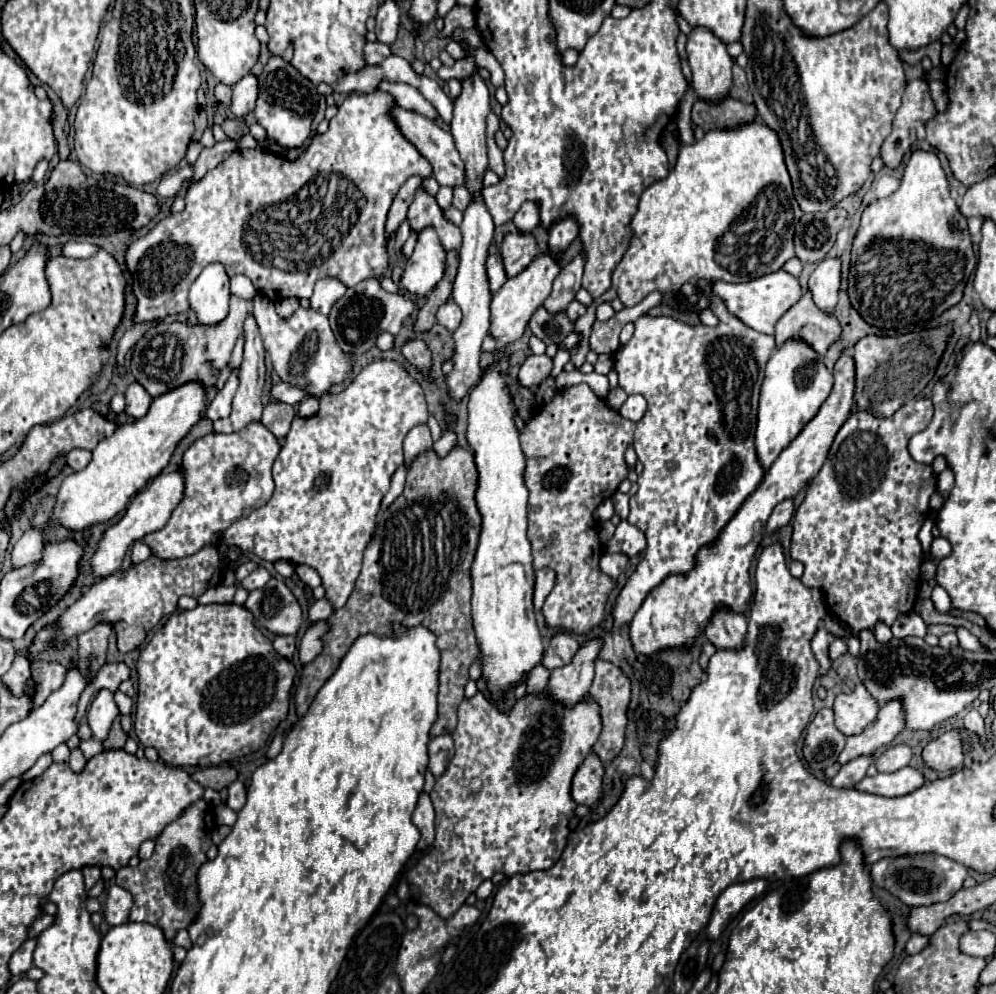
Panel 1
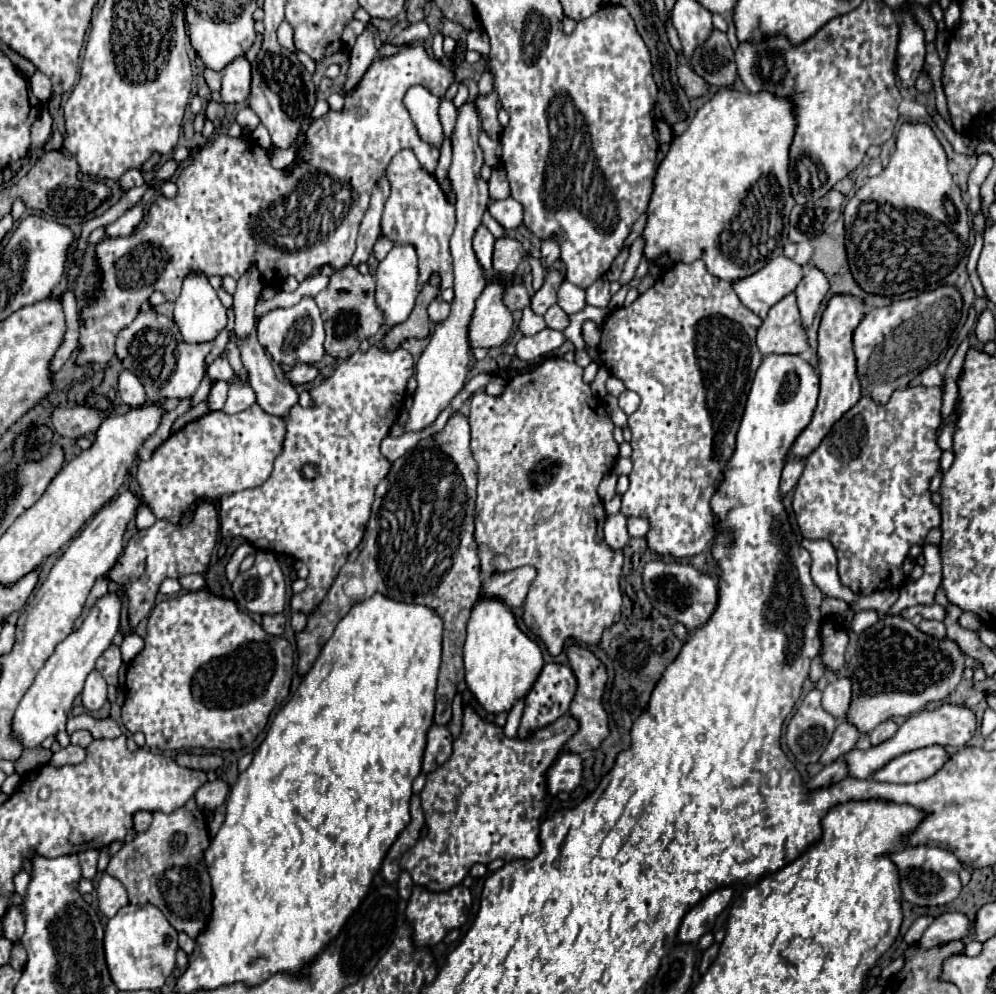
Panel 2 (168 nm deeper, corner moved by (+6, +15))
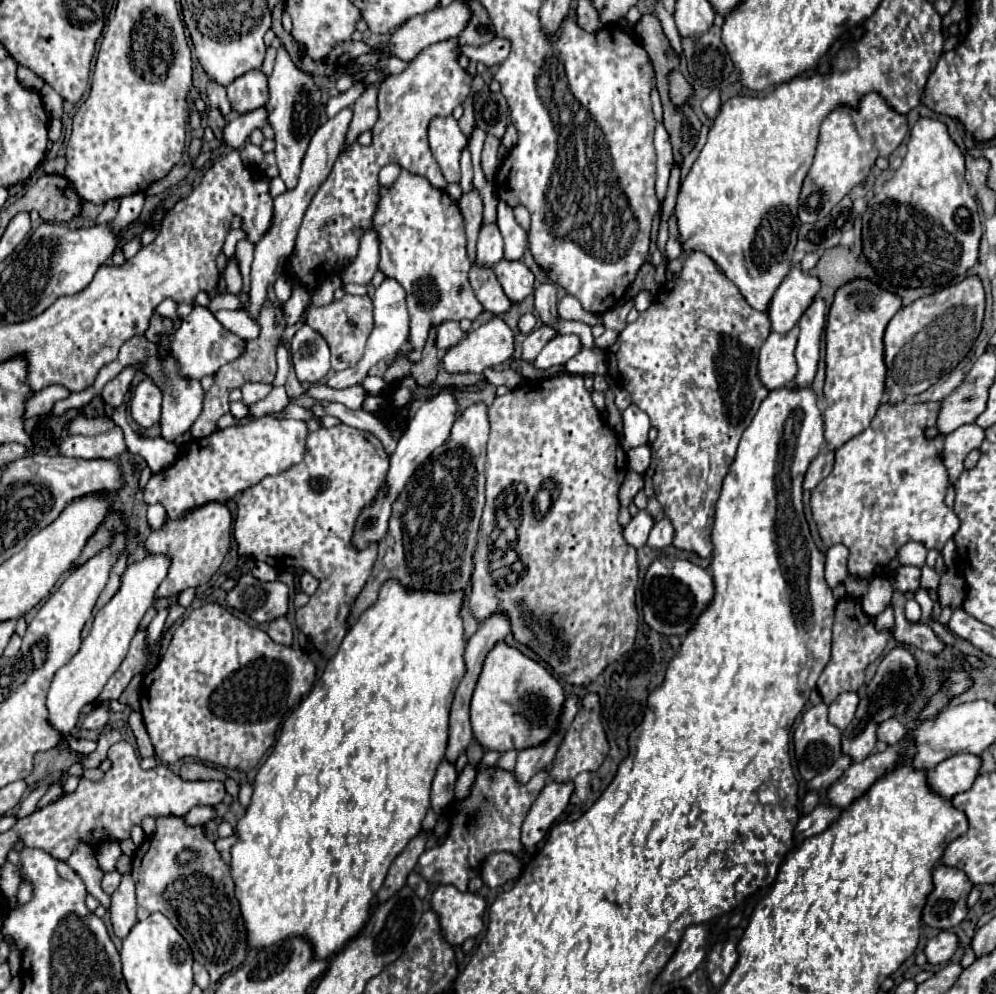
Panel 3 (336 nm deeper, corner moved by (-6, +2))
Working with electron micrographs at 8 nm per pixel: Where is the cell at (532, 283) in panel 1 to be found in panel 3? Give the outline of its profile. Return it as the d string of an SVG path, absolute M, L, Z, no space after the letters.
M493 317L479 329L471 331L457 347L447 351L443 357L443 365L449 373L483 373L483 369L511 359L513 351L515 331L501 317Z

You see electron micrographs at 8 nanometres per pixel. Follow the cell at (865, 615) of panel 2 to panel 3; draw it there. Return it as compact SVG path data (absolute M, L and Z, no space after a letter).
M887 607L887 609L875 619L875 625L877 625L877 629L881 629L881 631L891 631L891 629L893 629L893 609Z

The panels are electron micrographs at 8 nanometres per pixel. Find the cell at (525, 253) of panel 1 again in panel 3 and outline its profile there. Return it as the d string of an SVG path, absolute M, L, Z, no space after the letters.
M499 261L495 275L511 301L523 301L533 291L533 273L521 261Z

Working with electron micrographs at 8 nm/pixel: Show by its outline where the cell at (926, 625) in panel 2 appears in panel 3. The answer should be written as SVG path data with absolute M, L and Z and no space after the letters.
M895 591L893 593L893 611L895 611L895 639L901 643L909 643L915 645L917 649L929 651L939 655L945 649L945 643L941 639L937 639L937 635L933 633L931 627L921 625L921 623L909 623L903 615L903 607L905 607L905 593Z

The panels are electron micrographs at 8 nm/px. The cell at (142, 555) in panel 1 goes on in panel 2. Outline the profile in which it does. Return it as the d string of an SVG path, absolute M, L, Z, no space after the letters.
M139 506L135 520L137 520L137 528L139 528L139 530L141 530L141 528L149 528L149 526L155 524L155 516L153 516L153 512L151 512L147 506Z

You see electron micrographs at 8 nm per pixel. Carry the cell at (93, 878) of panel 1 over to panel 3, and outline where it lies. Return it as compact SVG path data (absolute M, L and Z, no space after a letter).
M117 871L103 873L103 879L101 879L101 889L103 889L105 893L109 893L109 895L111 895L111 893L117 889L119 881L121 881L121 875L119 875Z

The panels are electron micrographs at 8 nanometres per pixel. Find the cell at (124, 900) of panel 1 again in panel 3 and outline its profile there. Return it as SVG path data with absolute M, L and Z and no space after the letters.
M123 875L121 885L111 895L111 923L117 937L127 937L131 927L137 923L137 907L135 907L135 885L131 875Z

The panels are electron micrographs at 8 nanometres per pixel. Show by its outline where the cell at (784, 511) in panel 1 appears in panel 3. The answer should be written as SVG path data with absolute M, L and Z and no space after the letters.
M821 451L809 465L803 481L803 491L811 491L823 477L827 477L833 469L833 453L831 451Z

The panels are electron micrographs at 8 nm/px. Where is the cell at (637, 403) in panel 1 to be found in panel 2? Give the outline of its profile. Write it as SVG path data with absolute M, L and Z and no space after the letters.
M625 390L625 392L619 396L619 408L621 408L627 416L631 416L631 414L639 408L639 396L637 396L635 392Z

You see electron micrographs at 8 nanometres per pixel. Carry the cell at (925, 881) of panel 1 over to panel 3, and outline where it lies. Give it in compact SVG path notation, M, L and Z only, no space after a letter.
M937 865L933 869L933 891L923 907L923 923L937 929L951 929L967 915L967 897L973 883L965 871Z

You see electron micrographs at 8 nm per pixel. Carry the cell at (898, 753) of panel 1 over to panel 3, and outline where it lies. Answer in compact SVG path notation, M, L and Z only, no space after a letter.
M889 719L889 721L881 723L879 729L877 729L879 741L883 741L883 743L887 743L887 745L893 745L893 743L897 743L899 739L903 739L905 733L907 733L907 729L905 729L897 719Z

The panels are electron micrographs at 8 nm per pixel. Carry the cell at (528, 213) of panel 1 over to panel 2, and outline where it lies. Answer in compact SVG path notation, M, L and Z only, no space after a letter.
M507 198L507 200L491 200L489 202L489 212L491 216L505 228L505 230L515 230L521 220L523 220L523 208L517 200Z

